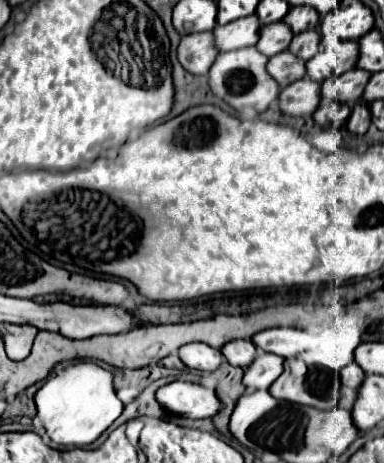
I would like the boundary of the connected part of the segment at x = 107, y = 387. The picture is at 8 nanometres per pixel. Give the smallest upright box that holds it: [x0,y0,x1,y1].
[34,361,124,447]

